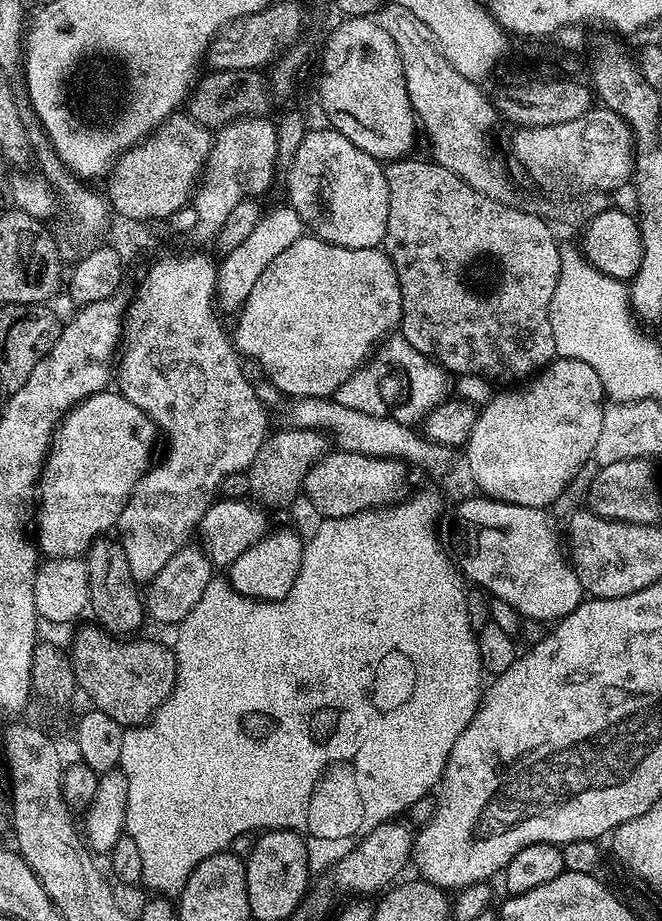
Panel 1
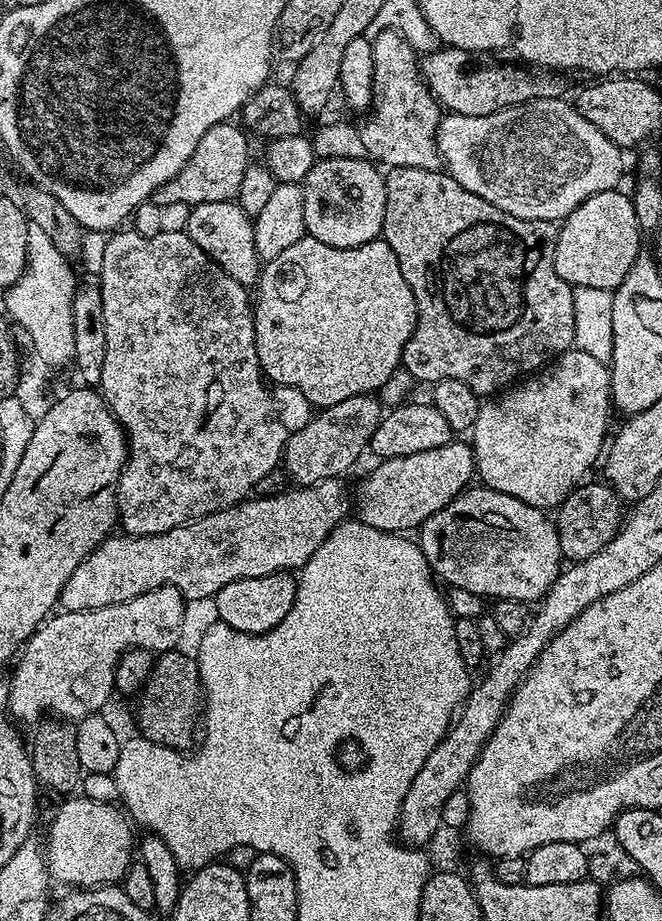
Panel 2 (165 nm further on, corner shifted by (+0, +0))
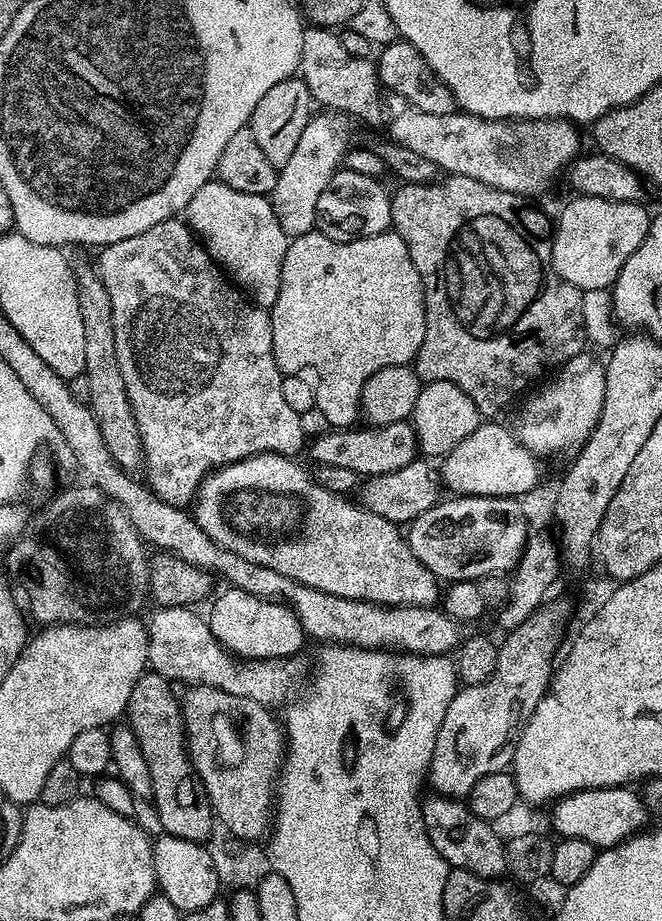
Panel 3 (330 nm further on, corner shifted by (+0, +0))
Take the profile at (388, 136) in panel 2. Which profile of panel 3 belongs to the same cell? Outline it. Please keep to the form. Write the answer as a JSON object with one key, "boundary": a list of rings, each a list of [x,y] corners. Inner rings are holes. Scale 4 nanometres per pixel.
{"boundary":[[[315,26],[305,27],[298,76],[301,80],[304,80],[309,88],[309,94],[312,96],[313,101],[317,105],[321,104],[324,107],[321,109],[335,110],[348,118],[357,116],[358,119],[365,120],[368,124],[376,124],[379,120],[381,123],[382,96],[380,100],[380,92],[382,93],[382,85],[380,83],[380,75],[376,72],[376,65],[371,59],[355,56],[350,54],[350,50],[341,48],[340,37],[335,31]]]}

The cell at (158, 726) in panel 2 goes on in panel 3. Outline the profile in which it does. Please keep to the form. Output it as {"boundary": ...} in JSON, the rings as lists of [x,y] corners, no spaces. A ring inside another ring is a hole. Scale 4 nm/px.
{"boundary":[[[205,684],[189,687],[187,691],[182,696],[182,711],[188,757],[192,760],[193,772],[206,790],[208,801],[212,803],[215,819],[224,824],[225,830],[233,837],[245,842],[263,841],[274,820],[276,786],[286,755],[286,737],[281,721],[272,717],[273,709],[269,705],[254,702],[254,698],[238,698],[226,694],[226,690]]]}

